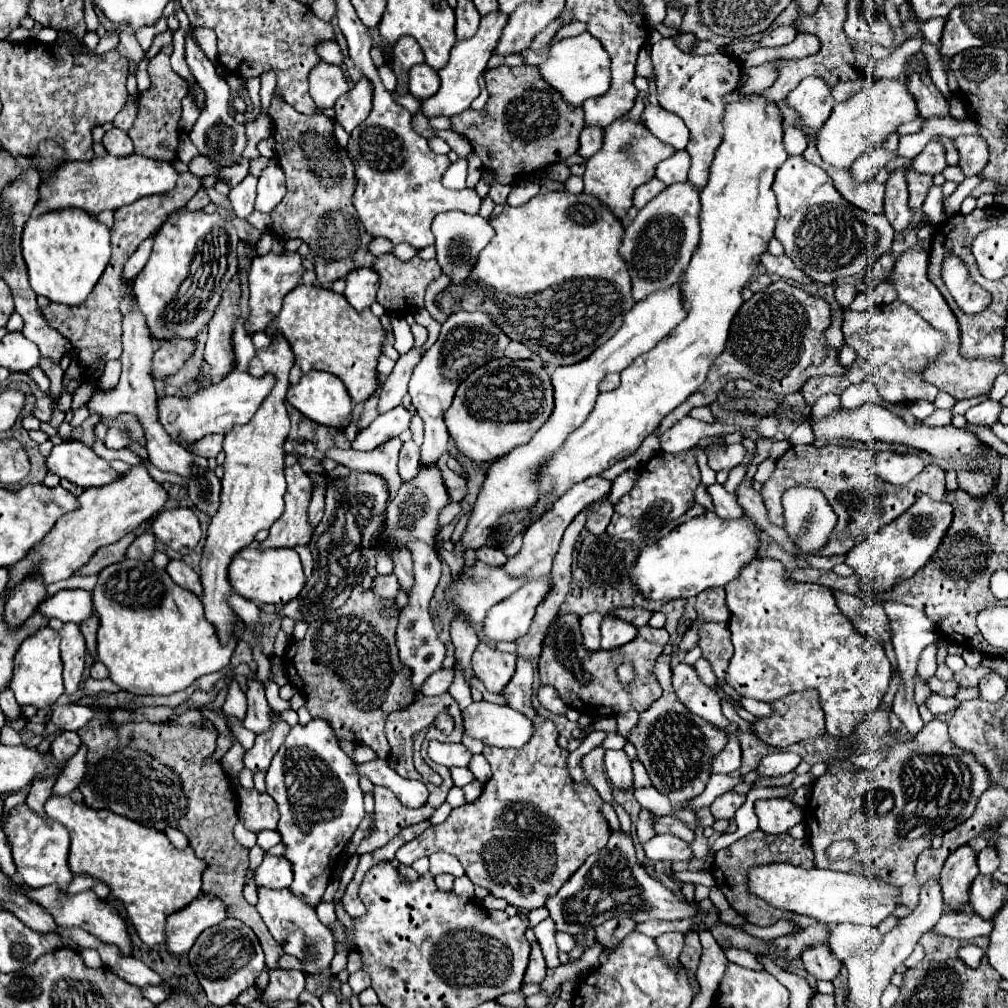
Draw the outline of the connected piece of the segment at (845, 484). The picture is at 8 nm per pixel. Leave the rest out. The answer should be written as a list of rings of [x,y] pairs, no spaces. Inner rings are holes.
[[[812,444],[790,446],[786,454],[776,460],[776,470],[760,492],[768,510],[768,520],[776,526],[784,526],[780,500],[788,488],[808,486],[820,490],[832,504],[838,516],[838,524],[828,544],[824,546],[824,550],[818,552],[818,556],[838,556],[848,554],[854,546],[864,542],[864,538],[870,538],[872,534],[876,534],[876,530],[896,520],[900,514],[904,514],[904,510],[908,510],[916,502],[916,498],[920,496],[930,496],[932,500],[944,498],[946,492],[944,470],[934,462],[928,464],[906,486],[888,486],[888,482],[880,482],[880,478],[876,478],[874,470],[876,470],[874,452],[860,446],[832,446],[832,444],[822,448],[816,448]]]

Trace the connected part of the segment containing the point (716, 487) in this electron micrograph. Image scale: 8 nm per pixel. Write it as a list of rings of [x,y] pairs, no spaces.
[[[712,484],[708,486],[708,492],[712,496],[712,502],[716,506],[716,514],[720,518],[742,518],[744,516],[744,510],[742,506],[736,502],[736,496],[734,494],[728,494],[720,484]]]

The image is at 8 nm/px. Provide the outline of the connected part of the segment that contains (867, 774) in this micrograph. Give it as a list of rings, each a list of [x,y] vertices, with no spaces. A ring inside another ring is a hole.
[[[932,720],[928,726],[912,740],[912,742],[898,742],[892,734],[884,734],[884,760],[874,768],[860,768],[850,760],[828,760],[828,772],[814,780],[812,784],[812,798],[806,806],[804,820],[810,828],[810,846],[816,858],[816,868],[832,868],[842,872],[862,872],[870,876],[888,876],[888,880],[900,888],[900,904],[908,908],[918,906],[918,878],[916,876],[916,856],[930,848],[934,836],[942,836],[944,832],[956,828],[966,818],[972,816],[980,794],[990,786],[988,772],[982,764],[974,760],[970,752],[958,750],[948,738],[948,726],[942,720]],[[832,840],[854,840],[858,852],[852,860],[830,862],[824,854],[826,846]]]

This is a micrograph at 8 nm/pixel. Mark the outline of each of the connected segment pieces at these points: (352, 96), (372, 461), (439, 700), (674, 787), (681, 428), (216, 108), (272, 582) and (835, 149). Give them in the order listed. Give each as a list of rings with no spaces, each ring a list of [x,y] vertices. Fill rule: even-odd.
[[[360,78],[352,90],[340,96],[334,104],[334,120],[350,134],[368,114],[372,106],[372,86],[366,78]]]
[[[392,438],[378,446],[374,452],[356,452],[356,450],[342,450],[342,448],[330,448],[326,452],[326,458],[336,460],[338,464],[344,464],[350,470],[362,470],[362,472],[376,472],[380,474],[390,490],[392,500],[402,484],[398,476],[398,454],[402,448],[400,438]]]
[[[442,694],[442,696],[432,696],[432,698],[426,698],[426,696],[420,696],[416,702],[412,702],[408,708],[404,708],[404,710],[396,710],[396,712],[392,712],[390,716],[388,716],[388,720],[386,720],[386,738],[388,738],[388,742],[390,742],[390,746],[392,746],[392,754],[390,754],[390,758],[388,758],[388,764],[392,766],[392,770],[396,770],[400,776],[404,776],[404,778],[414,778],[414,780],[422,780],[422,776],[416,772],[416,768],[414,768],[414,764],[412,764],[412,738],[418,734],[418,732],[422,732],[422,730],[428,730],[432,724],[434,724],[434,720],[436,720],[436,716],[438,714],[450,714],[458,724],[456,724],[456,732],[460,732],[462,734],[462,712],[460,712],[460,708],[458,708],[458,704],[454,702],[454,698],[450,696],[450,694]]]
[[[658,656],[654,674],[664,692],[656,702],[652,702],[646,712],[640,714],[640,722],[628,736],[628,742],[634,744],[638,760],[644,764],[646,772],[652,778],[652,786],[666,794],[674,808],[680,808],[684,800],[698,796],[706,788],[712,758],[724,748],[728,736],[726,732],[704,722],[700,716],[690,714],[682,702],[678,702],[670,684],[670,656]]]
[[[686,416],[680,422],[676,422],[670,430],[660,434],[660,442],[662,442],[664,452],[678,454],[678,452],[684,452],[684,450],[698,446],[698,442],[702,438],[720,436],[726,432],[740,432],[740,427],[734,424],[722,424],[722,422],[708,424],[708,422],[696,420],[692,416]]]
[[[190,30],[186,32],[186,62],[188,62],[192,76],[196,78],[196,82],[200,84],[200,88],[206,94],[202,114],[196,120],[194,128],[190,130],[190,140],[200,150],[202,156],[212,160],[212,164],[232,166],[242,158],[242,152],[244,152],[244,146],[246,146],[246,128],[242,124],[238,124],[234,120],[234,116],[230,114],[230,86],[226,84],[226,80],[222,76],[218,76],[214,64],[206,58],[206,54],[192,40]]]
[[[244,548],[232,560],[228,568],[228,578],[232,582],[232,588],[240,596],[256,604],[260,602],[260,604],[274,604],[274,606],[284,606],[290,600],[294,600],[306,584],[302,562],[294,548],[272,548],[272,550]]]
[[[922,50],[914,52],[906,58],[904,68],[900,76],[896,78],[876,78],[872,84],[850,96],[846,102],[836,104],[832,108],[832,114],[828,122],[818,132],[818,152],[820,156],[838,168],[848,168],[852,162],[862,156],[864,152],[872,150],[874,146],[880,146],[888,134],[892,134],[900,124],[910,122],[918,116],[916,100],[912,100],[912,94],[908,90],[908,78],[910,74],[926,74],[928,64]]]

